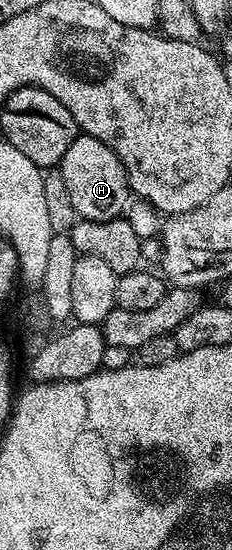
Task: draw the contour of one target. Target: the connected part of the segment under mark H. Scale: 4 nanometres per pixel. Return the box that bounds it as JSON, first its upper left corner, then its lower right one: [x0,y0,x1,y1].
[58,135,130,221]

